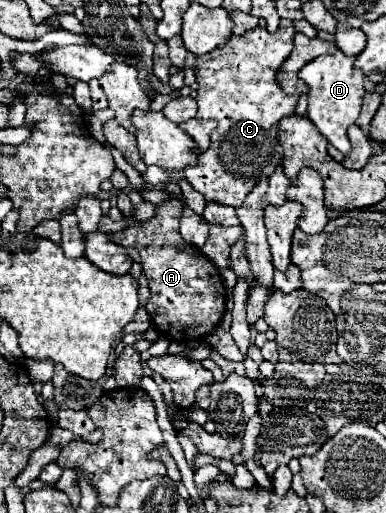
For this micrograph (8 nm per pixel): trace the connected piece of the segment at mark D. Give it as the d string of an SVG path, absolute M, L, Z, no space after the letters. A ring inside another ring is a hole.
M341 50L329 56L319 56L309 64L305 64L305 68L301 68L299 78L309 86L309 108L307 108L309 120L341 154L349 154L351 144L347 138L347 128L355 124L365 94L363 72L355 68L355 58L345 56Z

